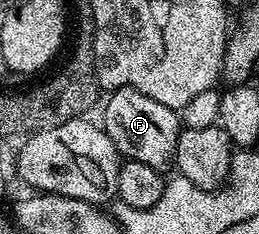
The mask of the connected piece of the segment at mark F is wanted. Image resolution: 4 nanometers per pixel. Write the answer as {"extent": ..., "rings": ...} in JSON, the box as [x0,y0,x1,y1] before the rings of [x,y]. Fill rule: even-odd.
{"extent":[102,89,182,170],"rings":[[[113,89],[107,97],[102,128],[110,135],[121,158],[167,170],[167,165],[169,168],[176,159],[176,144],[182,128],[181,114],[170,107],[162,107],[162,103],[150,99],[150,95],[142,95],[142,91]]]}

